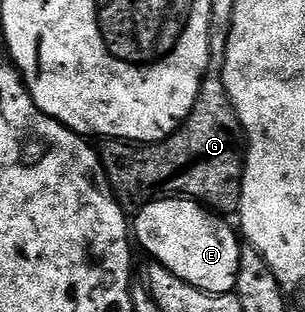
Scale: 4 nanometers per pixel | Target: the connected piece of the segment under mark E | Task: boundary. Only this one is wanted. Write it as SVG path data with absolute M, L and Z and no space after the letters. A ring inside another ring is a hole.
M159 198L151 200L143 208L137 209L132 220L132 236L144 251L150 255L151 261L163 264L176 278L188 282L188 286L199 288L209 296L228 296L233 293L236 286L236 274L238 273L239 258L243 245L238 244L240 236L225 224L221 215L215 214L211 209L201 205L196 200L185 198Z

